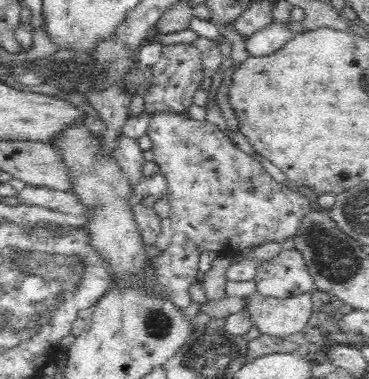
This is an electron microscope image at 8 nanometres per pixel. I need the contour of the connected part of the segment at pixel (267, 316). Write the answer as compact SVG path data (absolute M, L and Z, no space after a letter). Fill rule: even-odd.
M314 291L303 292L301 295L279 299L255 292L246 297L246 308L261 334L285 338L306 327L312 313L313 294Z

